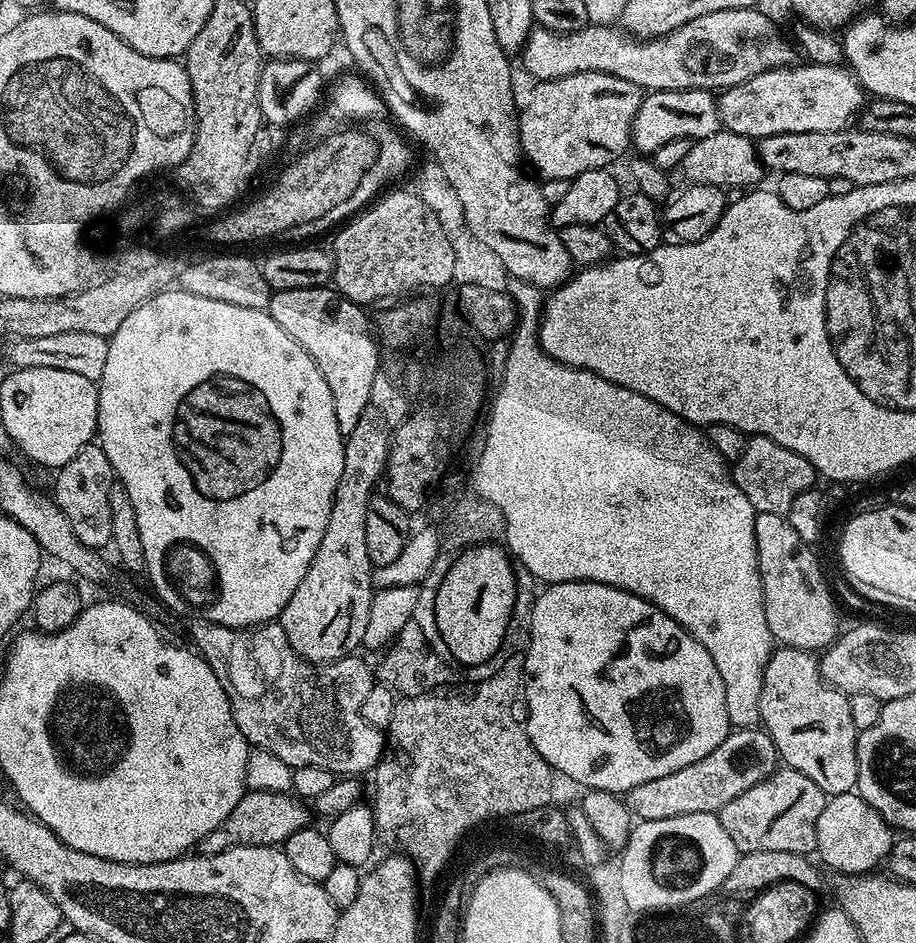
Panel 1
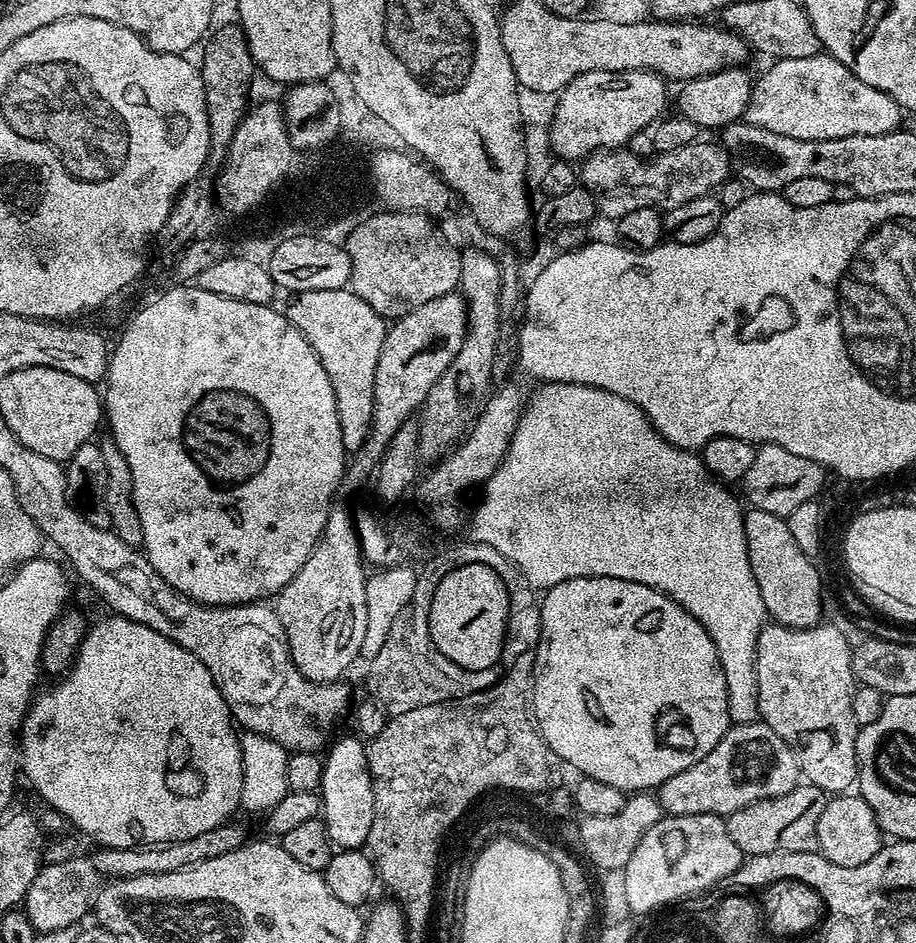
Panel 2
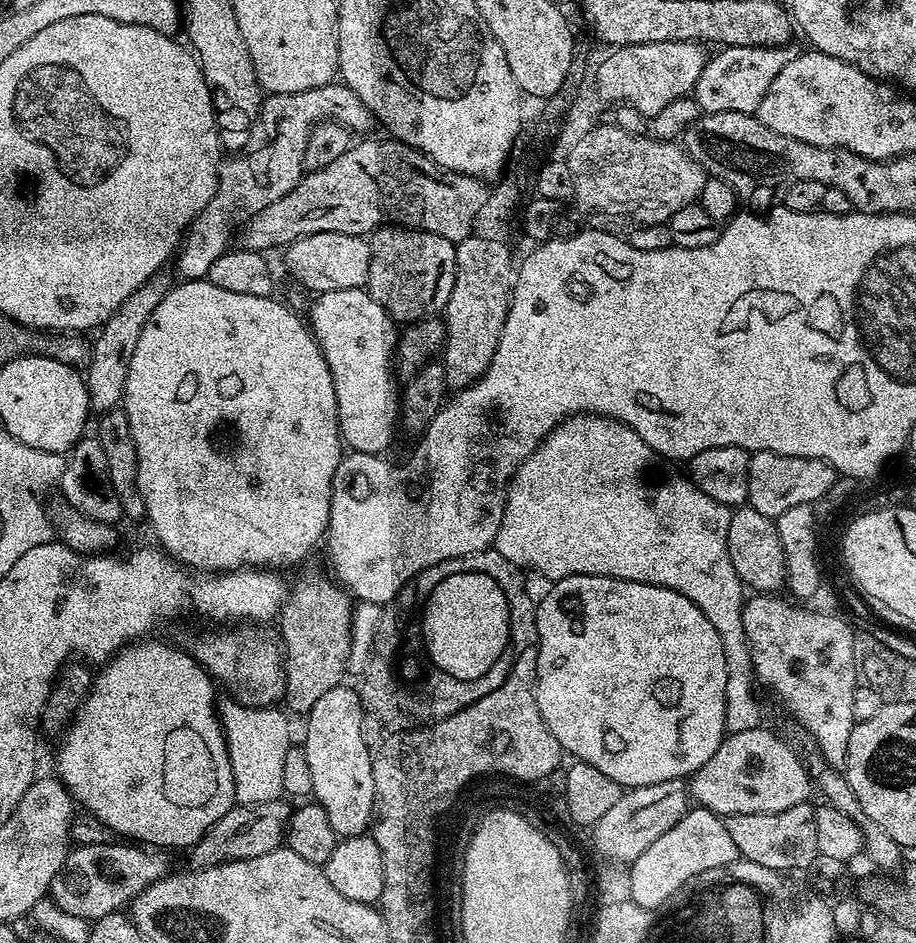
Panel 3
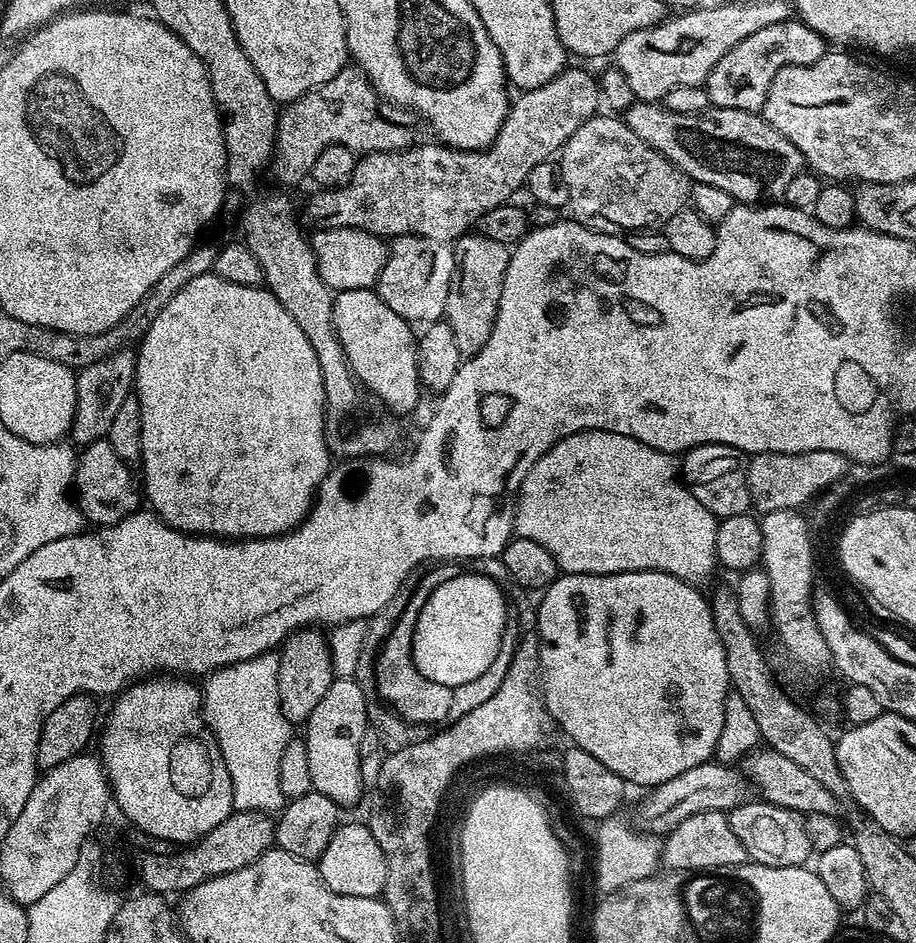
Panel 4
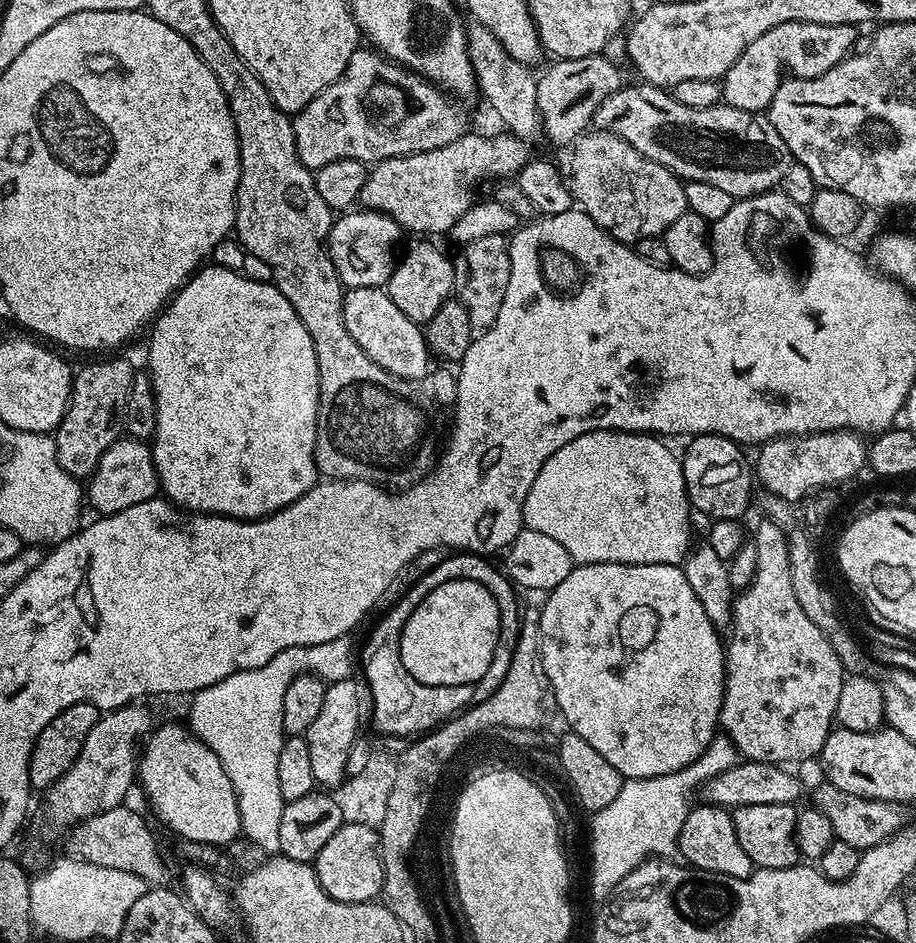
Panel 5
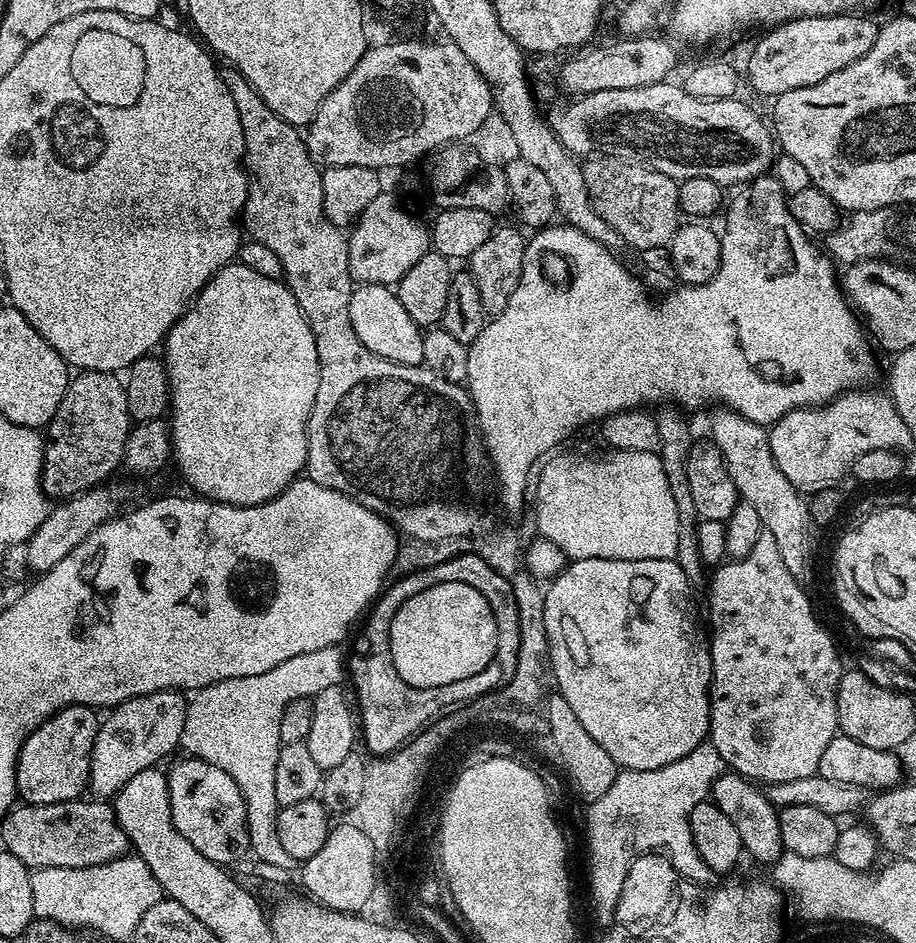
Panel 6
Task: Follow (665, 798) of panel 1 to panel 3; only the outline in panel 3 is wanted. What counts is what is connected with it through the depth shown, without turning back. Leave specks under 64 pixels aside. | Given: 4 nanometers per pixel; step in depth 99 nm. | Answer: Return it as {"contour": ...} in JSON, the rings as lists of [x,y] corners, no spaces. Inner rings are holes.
{"contour":[[[761,726],[754,730],[742,730],[725,735],[724,741],[714,750],[710,762],[693,772],[690,777],[690,796],[699,807],[709,808],[717,816],[723,818],[734,814],[778,814],[782,810],[790,810],[790,806],[807,804],[814,796],[814,780],[804,769],[796,752],[780,736],[767,732]]]}

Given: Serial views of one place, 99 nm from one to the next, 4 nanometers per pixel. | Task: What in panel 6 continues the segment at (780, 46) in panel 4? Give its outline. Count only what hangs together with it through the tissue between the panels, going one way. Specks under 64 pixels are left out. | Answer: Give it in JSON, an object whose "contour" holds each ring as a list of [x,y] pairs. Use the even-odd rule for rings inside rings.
{"contour":[[[868,14],[815,16],[769,27],[748,56],[747,87],[749,84],[760,96],[775,98],[802,86],[814,86],[814,82],[822,82],[822,78],[830,78],[830,74],[850,66],[850,62],[858,62],[858,58],[874,46],[880,24],[870,17]]]}

